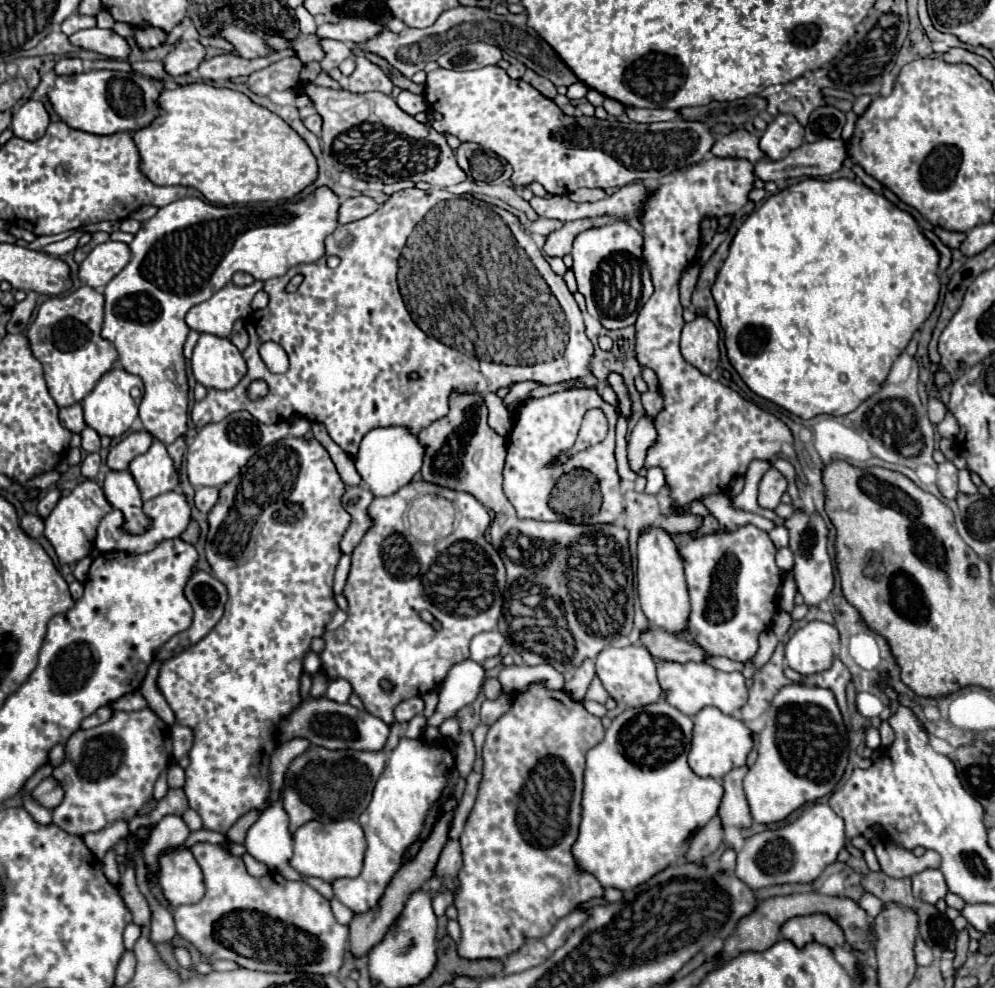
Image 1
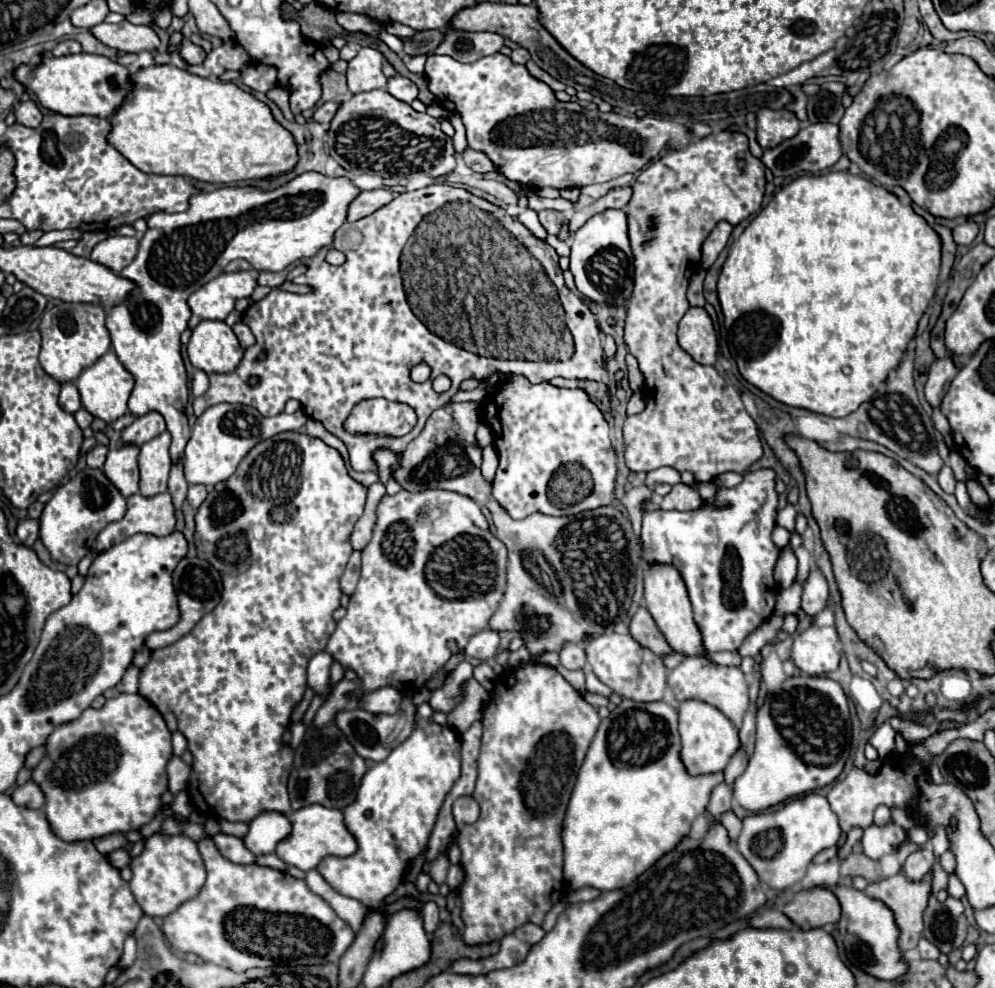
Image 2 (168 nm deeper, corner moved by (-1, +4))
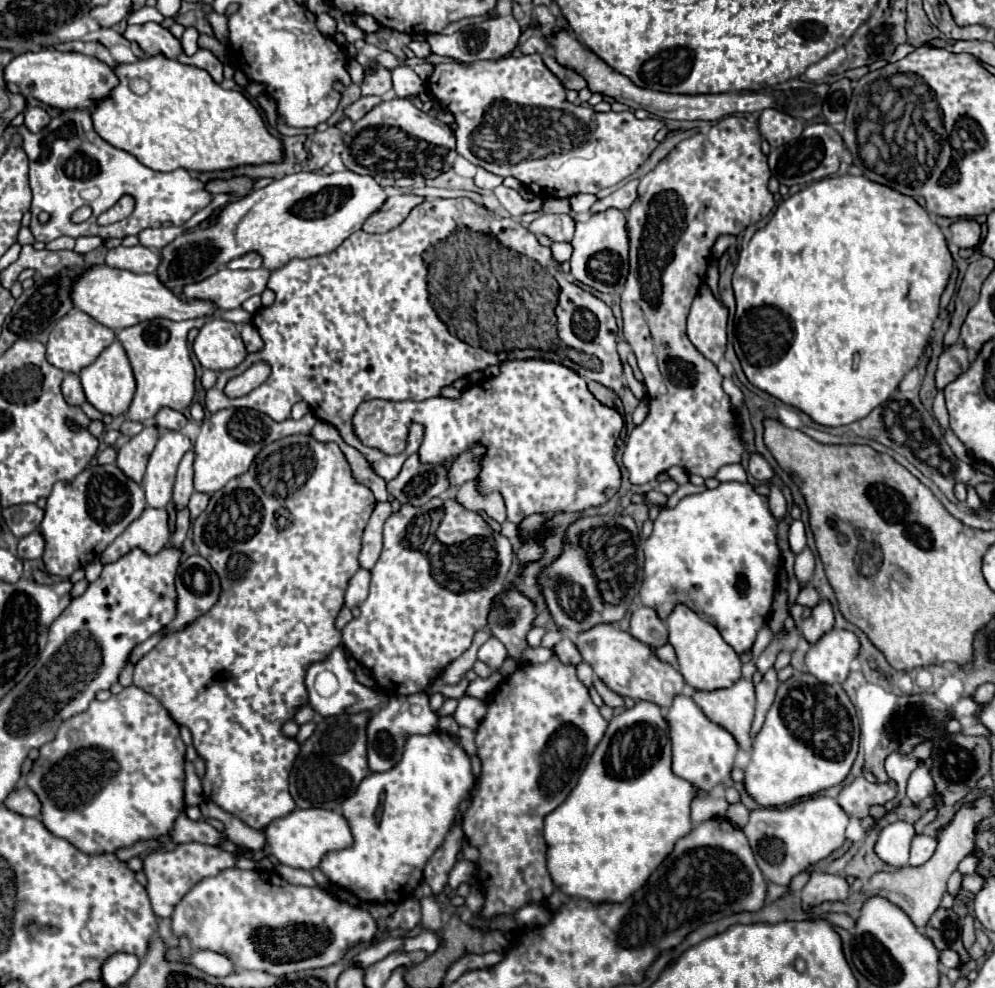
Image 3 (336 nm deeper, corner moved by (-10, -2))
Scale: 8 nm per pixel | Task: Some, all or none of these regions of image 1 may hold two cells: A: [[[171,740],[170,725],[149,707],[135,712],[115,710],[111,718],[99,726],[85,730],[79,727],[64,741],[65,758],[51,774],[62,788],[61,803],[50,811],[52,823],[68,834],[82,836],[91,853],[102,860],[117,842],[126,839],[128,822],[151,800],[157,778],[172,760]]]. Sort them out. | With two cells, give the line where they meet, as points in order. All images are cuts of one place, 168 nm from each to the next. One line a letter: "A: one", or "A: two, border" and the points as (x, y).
A: two, border (127, 823), (122, 819), (118, 819), (99, 830), (89, 831), (82, 837)

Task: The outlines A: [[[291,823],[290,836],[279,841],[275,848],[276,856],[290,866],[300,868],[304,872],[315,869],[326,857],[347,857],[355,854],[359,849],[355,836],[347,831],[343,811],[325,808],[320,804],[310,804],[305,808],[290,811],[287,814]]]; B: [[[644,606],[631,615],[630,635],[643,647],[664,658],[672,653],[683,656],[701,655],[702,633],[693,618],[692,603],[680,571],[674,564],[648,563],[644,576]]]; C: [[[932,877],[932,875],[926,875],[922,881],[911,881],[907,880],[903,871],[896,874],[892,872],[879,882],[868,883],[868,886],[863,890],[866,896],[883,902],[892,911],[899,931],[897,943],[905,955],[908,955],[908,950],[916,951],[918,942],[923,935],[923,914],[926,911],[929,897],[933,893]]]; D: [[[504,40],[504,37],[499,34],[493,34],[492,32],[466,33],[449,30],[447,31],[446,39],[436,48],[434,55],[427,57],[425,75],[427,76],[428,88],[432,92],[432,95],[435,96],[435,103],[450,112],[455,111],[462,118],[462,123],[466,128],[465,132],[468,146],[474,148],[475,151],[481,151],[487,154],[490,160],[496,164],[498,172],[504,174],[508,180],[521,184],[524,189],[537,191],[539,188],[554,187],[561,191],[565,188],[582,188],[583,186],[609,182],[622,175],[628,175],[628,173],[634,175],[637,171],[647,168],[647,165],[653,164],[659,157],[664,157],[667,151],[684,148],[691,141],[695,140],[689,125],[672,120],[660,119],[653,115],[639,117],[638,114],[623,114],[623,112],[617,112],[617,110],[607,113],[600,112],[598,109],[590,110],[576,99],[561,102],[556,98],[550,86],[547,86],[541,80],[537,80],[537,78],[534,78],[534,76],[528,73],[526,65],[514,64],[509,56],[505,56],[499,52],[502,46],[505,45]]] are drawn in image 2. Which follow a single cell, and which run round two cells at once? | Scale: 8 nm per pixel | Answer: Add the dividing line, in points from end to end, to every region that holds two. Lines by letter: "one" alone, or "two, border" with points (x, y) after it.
A: one
B: two, border (644, 605), (656, 627), (674, 652)
C: one
D: two, border (498, 52), (484, 55), (471, 62), (462, 62), (449, 55), (435, 53)

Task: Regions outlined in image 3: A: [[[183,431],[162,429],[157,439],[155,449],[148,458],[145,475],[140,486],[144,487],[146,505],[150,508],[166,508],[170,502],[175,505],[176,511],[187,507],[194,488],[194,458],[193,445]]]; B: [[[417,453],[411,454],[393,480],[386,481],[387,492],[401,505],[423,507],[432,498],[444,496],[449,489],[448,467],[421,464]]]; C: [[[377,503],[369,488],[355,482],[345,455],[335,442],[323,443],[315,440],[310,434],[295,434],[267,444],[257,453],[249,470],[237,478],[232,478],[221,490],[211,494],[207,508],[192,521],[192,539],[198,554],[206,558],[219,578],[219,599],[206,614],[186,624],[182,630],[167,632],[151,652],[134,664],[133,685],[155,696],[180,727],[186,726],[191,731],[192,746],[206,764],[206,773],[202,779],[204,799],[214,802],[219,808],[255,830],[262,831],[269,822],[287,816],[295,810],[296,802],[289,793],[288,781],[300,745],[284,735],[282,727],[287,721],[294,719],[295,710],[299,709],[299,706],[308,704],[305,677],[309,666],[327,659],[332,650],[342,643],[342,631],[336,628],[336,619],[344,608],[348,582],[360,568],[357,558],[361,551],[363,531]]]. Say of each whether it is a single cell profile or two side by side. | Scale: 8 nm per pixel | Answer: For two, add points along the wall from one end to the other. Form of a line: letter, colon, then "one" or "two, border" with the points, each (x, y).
A: two, border (191, 451), (187, 451), (182, 456), (176, 469), (172, 486), (172, 501)
B: one
C: one

